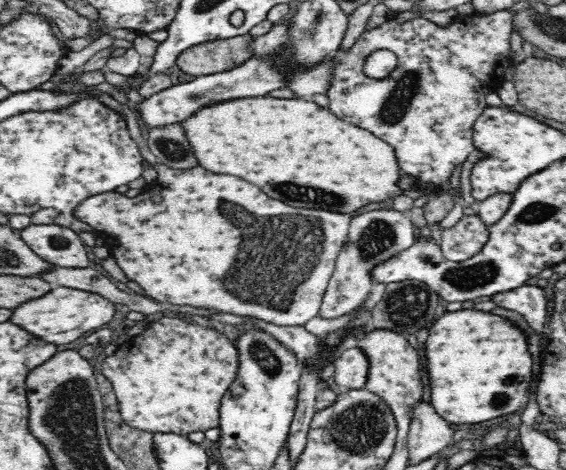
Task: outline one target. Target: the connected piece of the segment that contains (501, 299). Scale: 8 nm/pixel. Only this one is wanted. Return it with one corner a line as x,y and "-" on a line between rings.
525,284
520,287
495,294
489,301
497,308
521,314
529,324
529,328
539,336
539,342
543,342
543,326
547,322
546,292
537,285

